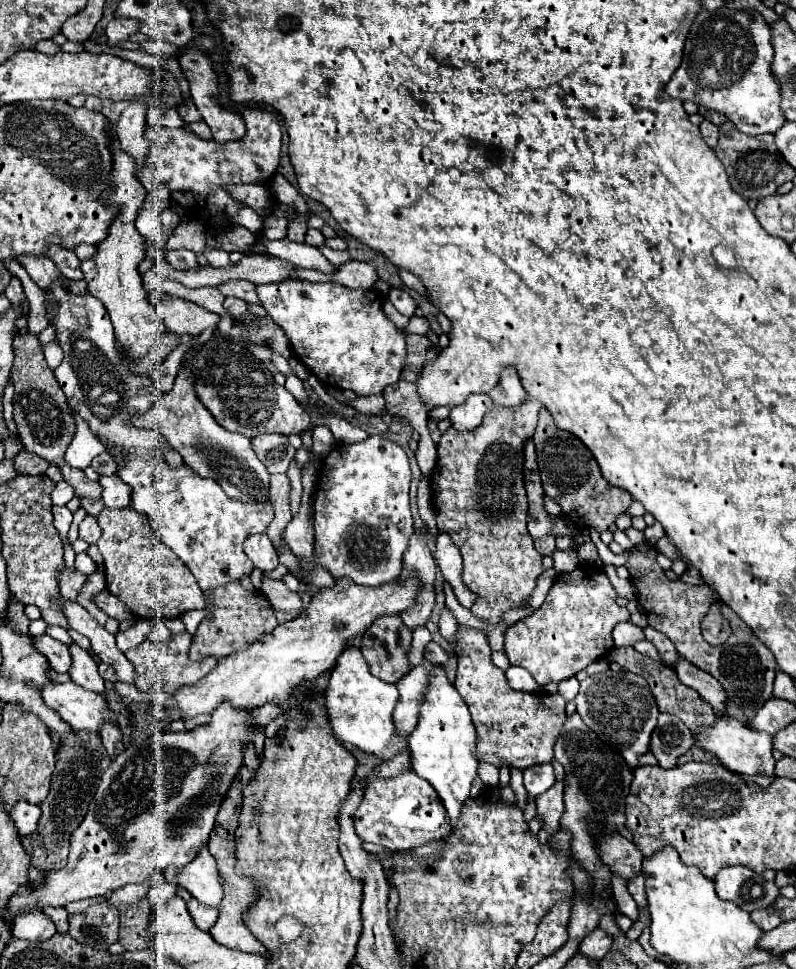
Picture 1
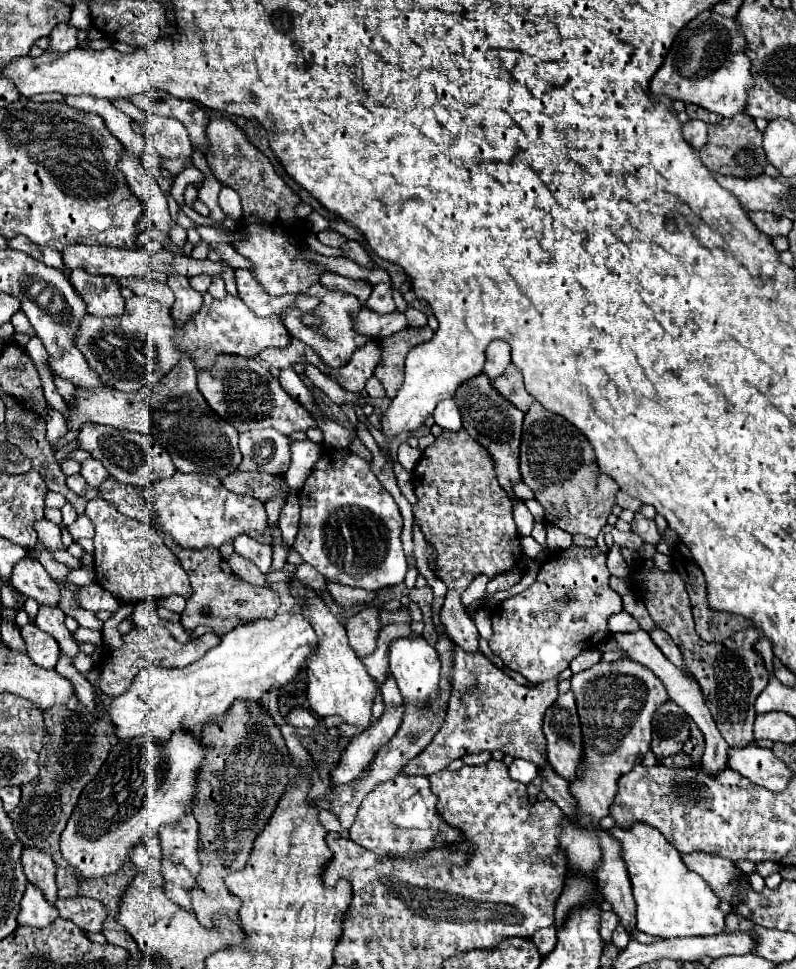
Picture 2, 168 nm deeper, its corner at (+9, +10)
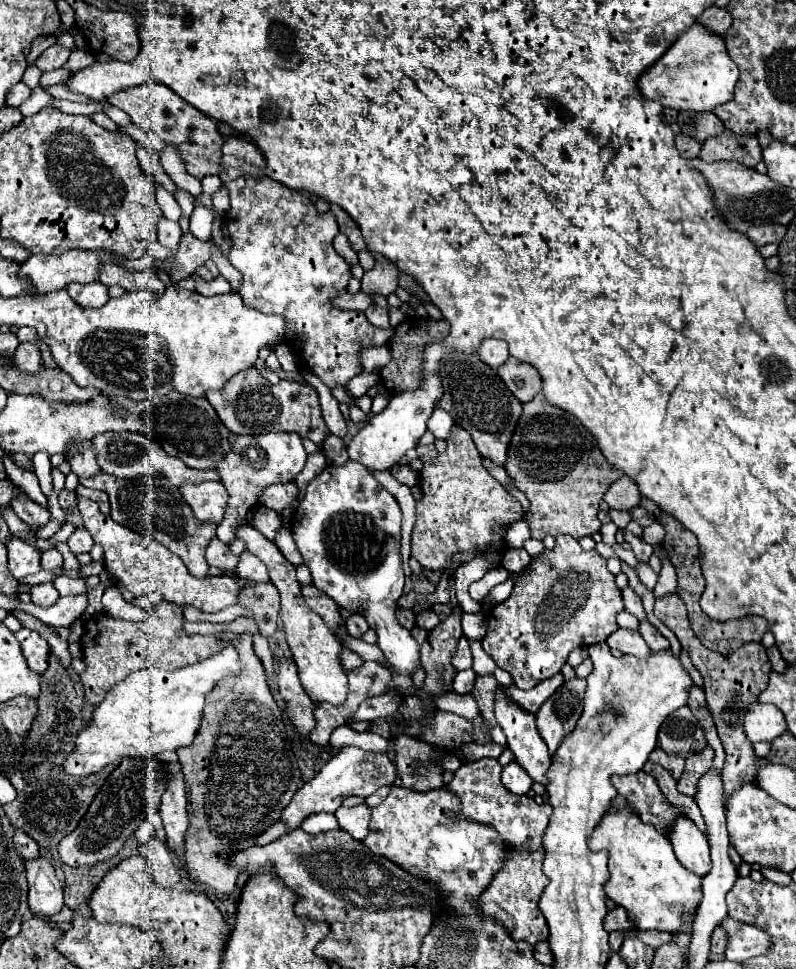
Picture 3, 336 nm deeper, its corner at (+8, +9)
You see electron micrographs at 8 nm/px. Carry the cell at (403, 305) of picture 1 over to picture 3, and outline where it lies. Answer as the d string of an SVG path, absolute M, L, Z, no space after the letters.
M371 305L367 311L365 311L365 317L367 321L373 325L373 327L379 327L379 329L389 329L389 315L385 309L381 309L379 305Z

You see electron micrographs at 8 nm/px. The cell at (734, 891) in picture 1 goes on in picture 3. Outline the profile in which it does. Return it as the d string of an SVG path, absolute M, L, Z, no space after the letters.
M679 815L679 819L675 819L673 825L669 827L667 837L673 845L673 851L679 863L691 873L705 877L707 871L711 869L709 843L707 843L707 837L695 827L695 823Z

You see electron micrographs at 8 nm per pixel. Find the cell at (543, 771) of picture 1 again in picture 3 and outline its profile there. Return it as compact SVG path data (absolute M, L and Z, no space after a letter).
M515 761L503 767L501 781L507 787L507 791L511 791L515 795L525 795L531 789L531 785L533 785L533 781L527 777L527 773L523 769L517 767Z

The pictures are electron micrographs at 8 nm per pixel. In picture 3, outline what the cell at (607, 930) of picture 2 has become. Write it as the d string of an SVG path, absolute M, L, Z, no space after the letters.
M615 907L613 911L609 911L605 915L605 931L627 931L627 929L635 929L635 923L629 921L629 915L623 907Z

